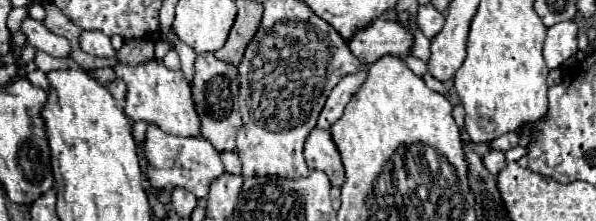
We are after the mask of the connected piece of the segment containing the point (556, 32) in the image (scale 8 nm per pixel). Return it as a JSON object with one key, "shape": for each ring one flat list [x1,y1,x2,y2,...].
{"shape":[[572,20,548,28,548,36,544,42,544,60,550,70,558,68,578,50,576,38,578,38,578,26]]}

